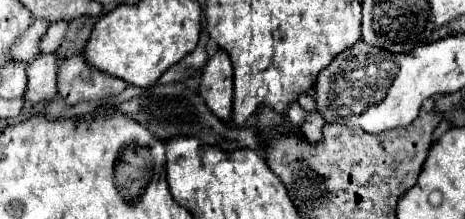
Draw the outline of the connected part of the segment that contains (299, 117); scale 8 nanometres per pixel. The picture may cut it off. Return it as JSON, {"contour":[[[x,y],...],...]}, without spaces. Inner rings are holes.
{"contour":[[[293,102],[293,104],[289,106],[287,116],[289,116],[289,120],[291,120],[293,124],[303,124],[303,122],[307,120],[307,112],[305,112],[297,102]]]}

